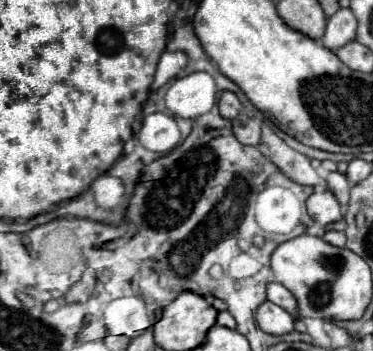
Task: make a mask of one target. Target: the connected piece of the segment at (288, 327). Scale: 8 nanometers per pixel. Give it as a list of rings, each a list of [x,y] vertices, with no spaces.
[[[265,300],[255,312],[255,324],[267,334],[293,332],[293,322],[295,322],[295,318],[287,310],[283,310],[281,306],[277,306],[269,300]]]

